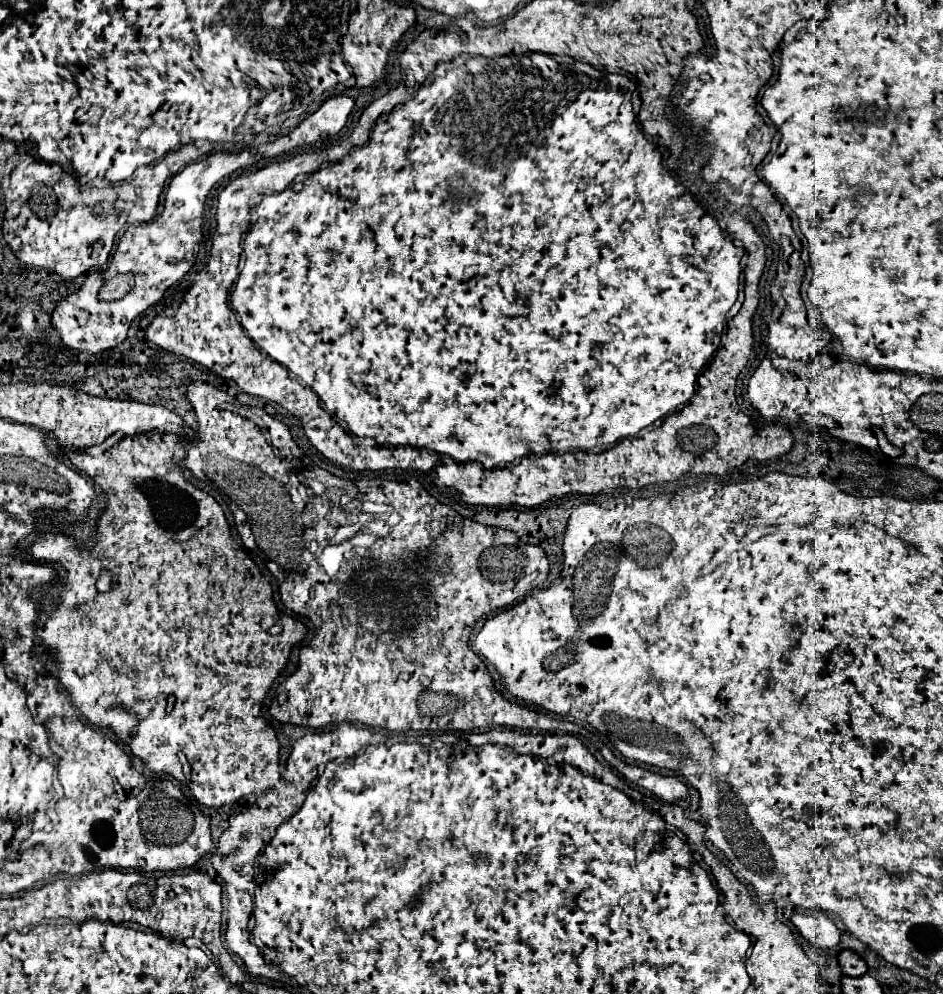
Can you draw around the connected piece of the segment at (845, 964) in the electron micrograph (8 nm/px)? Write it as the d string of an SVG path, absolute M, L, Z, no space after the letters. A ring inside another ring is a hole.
M842 950L838 954L838 962L840 962L842 974L846 974L846 976L864 976L866 974L866 962L852 950Z

